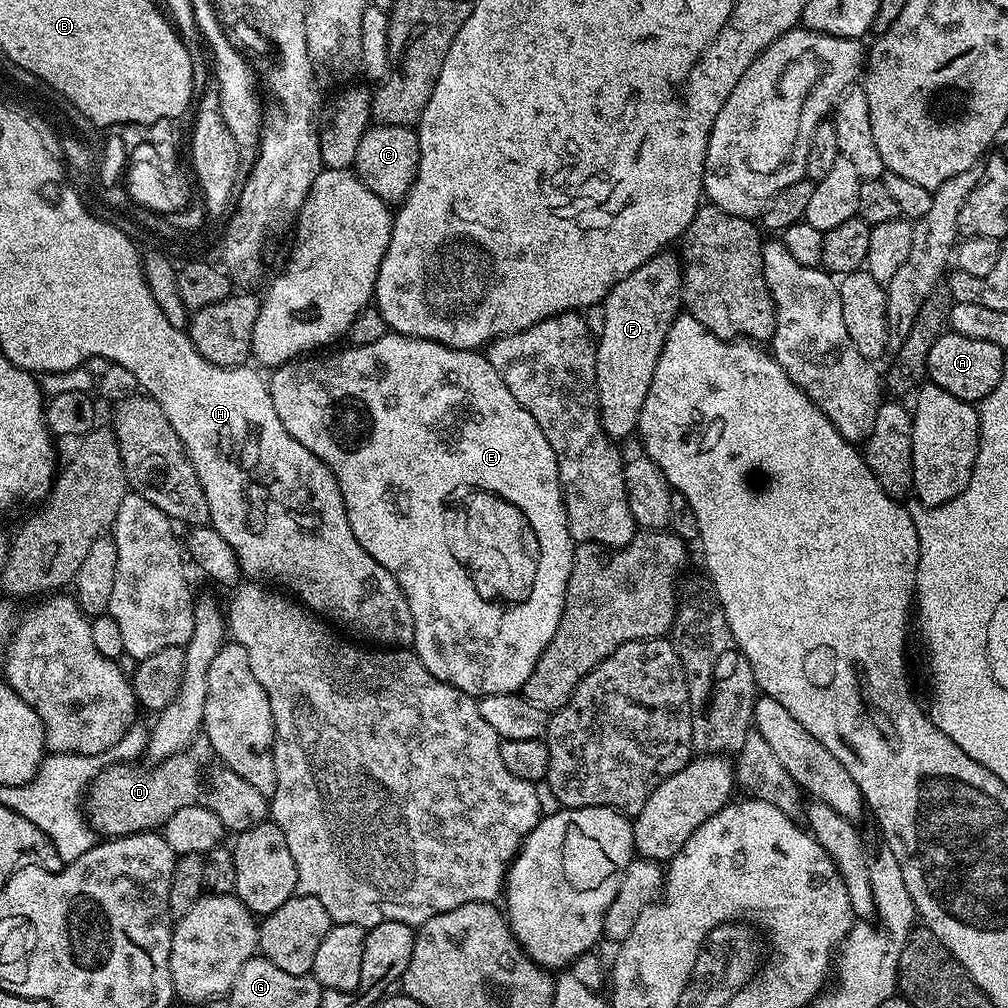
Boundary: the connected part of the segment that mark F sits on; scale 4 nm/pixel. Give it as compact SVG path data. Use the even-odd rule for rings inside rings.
M665 250L650 258L622 282L608 291L602 301L604 321L595 341L596 393L600 403L600 421L604 433L614 442L621 442L637 431L642 402L650 390L662 346L672 321L681 311L679 255Z

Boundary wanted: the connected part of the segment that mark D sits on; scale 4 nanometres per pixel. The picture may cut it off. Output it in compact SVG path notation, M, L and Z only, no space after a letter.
M198 738L190 746L186 746L186 750L148 766L152 768L135 768L138 766L132 762L112 762L109 765L109 768L108 765L101 767L100 773L92 779L86 793L88 823L92 825L93 832L104 838L163 829L170 814L174 814L174 810L182 810L182 806L202 806L218 814L222 826L232 834L239 834L263 824L270 816L269 797L258 794L258 790L254 790L250 782L238 778L234 770L227 768L216 757L216 751L204 738Z

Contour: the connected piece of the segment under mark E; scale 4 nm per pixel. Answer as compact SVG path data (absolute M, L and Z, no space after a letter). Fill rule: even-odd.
M389 331L387 336L378 338L378 342L370 342L370 346L348 346L345 352L320 355L324 354L308 354L275 369L268 380L270 398L274 398L274 410L278 410L282 426L286 426L288 433L302 442L302 446L313 452L334 474L342 490L350 530L354 530L354 538L362 542L362 550L366 550L374 562L390 570L406 594L414 618L416 655L434 678L445 680L467 696L479 698L490 694L519 693L526 678L534 674L534 666L550 638L554 638L554 630L558 630L572 569L574 541L568 529L564 494L560 490L558 462L554 450L550 450L550 442L546 442L546 434L542 434L538 422L530 418L518 398L510 394L506 382L502 382L502 374L490 366L483 351L451 348L433 340L399 336Z

